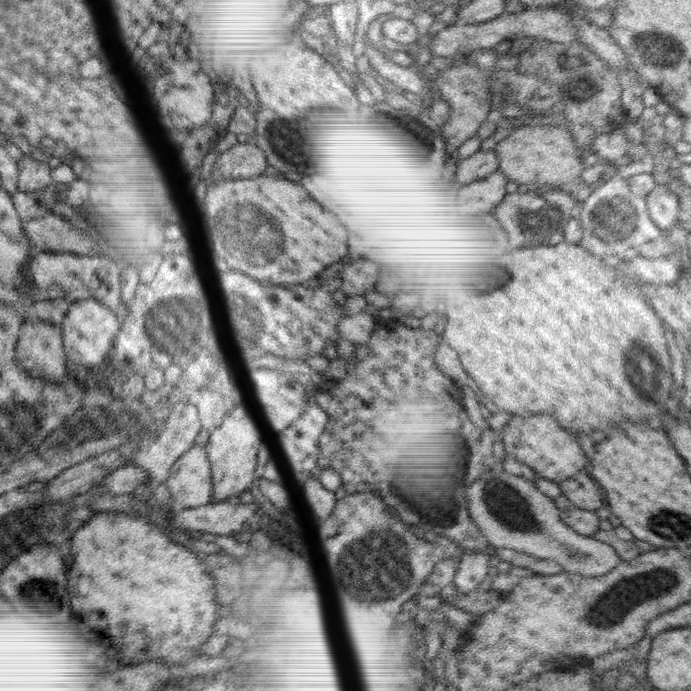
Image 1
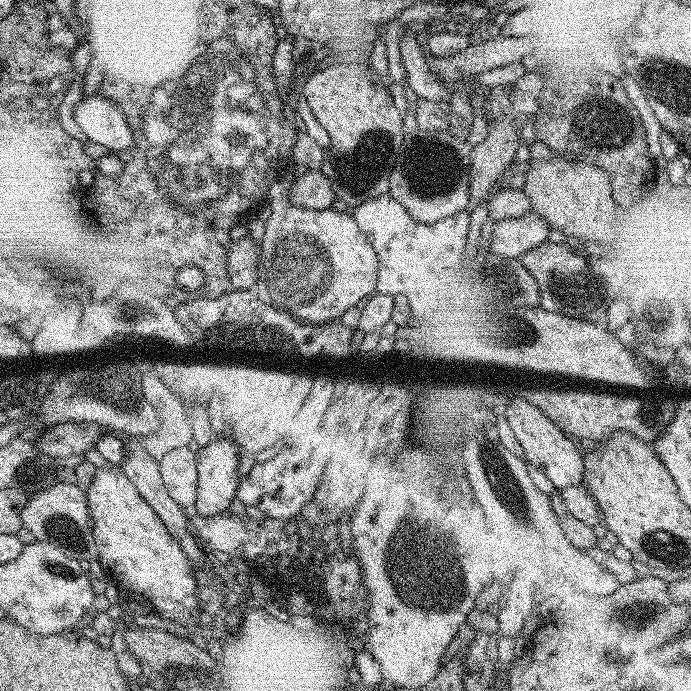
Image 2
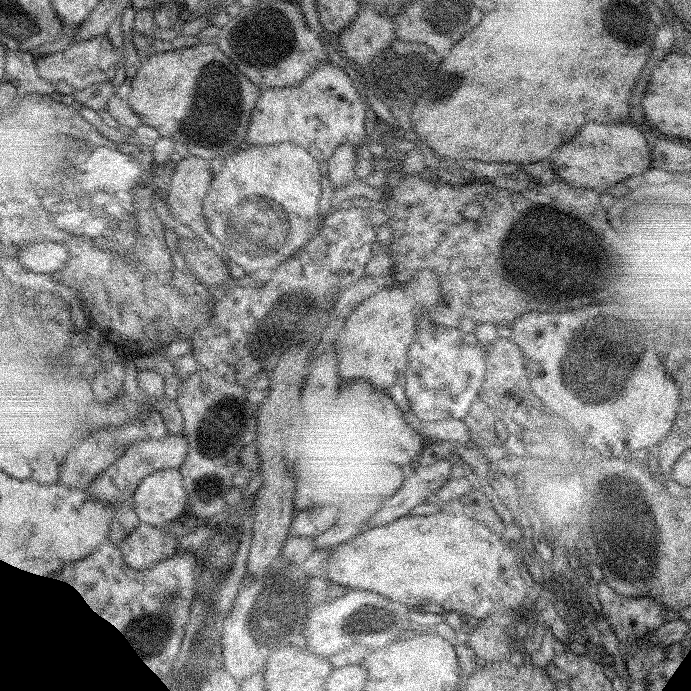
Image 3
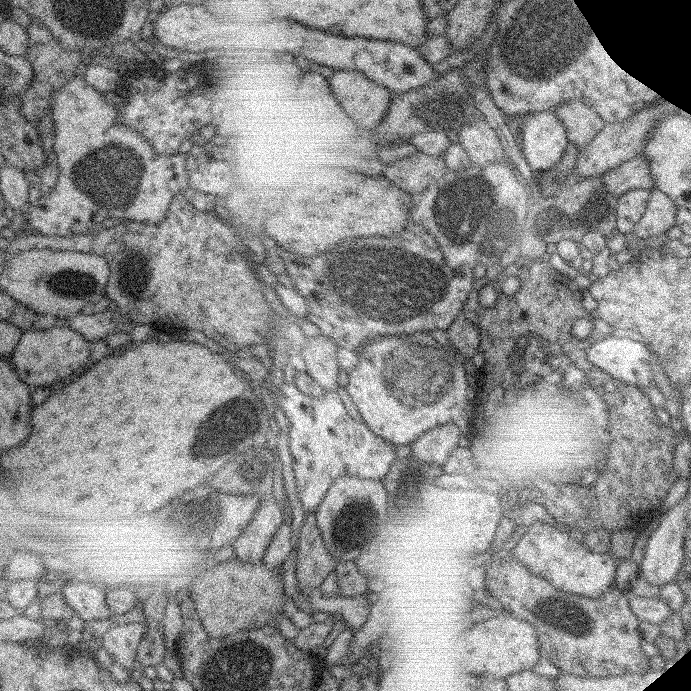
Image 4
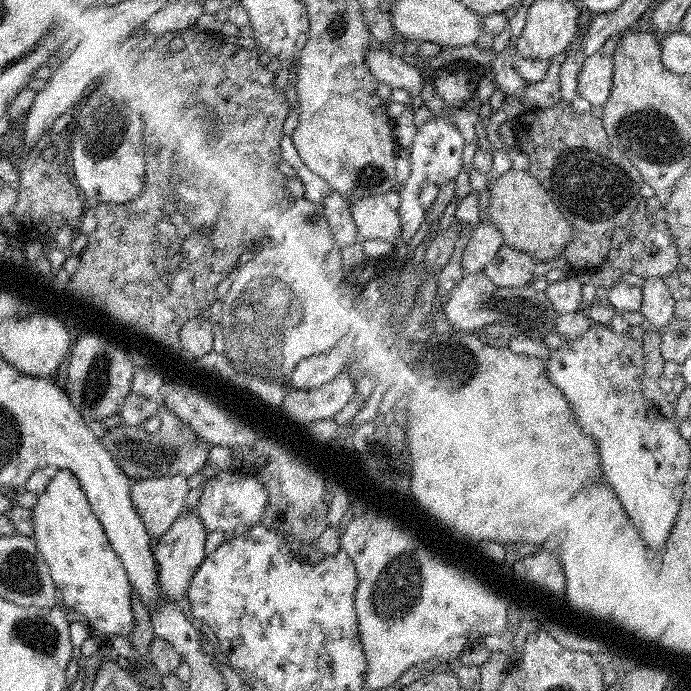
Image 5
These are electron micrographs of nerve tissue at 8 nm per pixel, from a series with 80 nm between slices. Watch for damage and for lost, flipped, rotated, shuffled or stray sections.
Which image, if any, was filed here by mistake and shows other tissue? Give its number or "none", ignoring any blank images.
none

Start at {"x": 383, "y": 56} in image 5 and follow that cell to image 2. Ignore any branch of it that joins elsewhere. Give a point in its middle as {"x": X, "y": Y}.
{"x": 474, "y": 59}

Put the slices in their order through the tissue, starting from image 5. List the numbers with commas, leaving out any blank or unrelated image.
5, 4, 2, 1, 3

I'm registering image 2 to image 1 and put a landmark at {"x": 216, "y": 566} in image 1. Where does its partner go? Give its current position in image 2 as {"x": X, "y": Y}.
{"x": 209, "y": 569}

